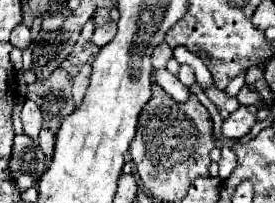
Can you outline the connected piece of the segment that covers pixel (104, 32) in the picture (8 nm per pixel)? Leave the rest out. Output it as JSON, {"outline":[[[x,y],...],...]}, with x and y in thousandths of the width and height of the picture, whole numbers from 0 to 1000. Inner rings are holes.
{"outline":[[[389,103],[389,113],[345,133],[345,163],[338,163],[331,202],[338,202],[345,222],[375,232],[375,222],[389,222],[389,212],[418,182],[418,163],[425,163],[425,123],[418,123],[418,103]]]}

